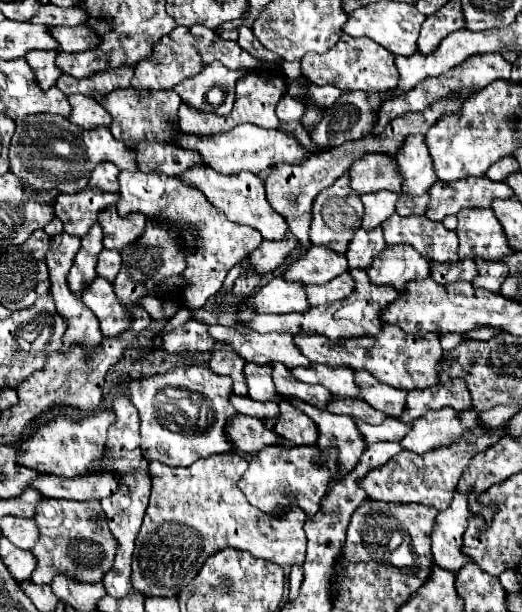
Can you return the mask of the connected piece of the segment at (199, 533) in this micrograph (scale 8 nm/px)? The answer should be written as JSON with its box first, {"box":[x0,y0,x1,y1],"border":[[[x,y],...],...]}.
{"box":[131,456,305,596],"border":[[[209,456],[187,468],[171,468],[151,462],[151,498],[143,526],[135,540],[131,584],[143,596],[177,596],[197,574],[205,560],[223,548],[239,548],[255,558],[281,566],[303,564],[305,560],[305,512],[290,495],[291,508],[283,518],[271,518],[253,508],[237,488],[247,460],[235,456]]]}

